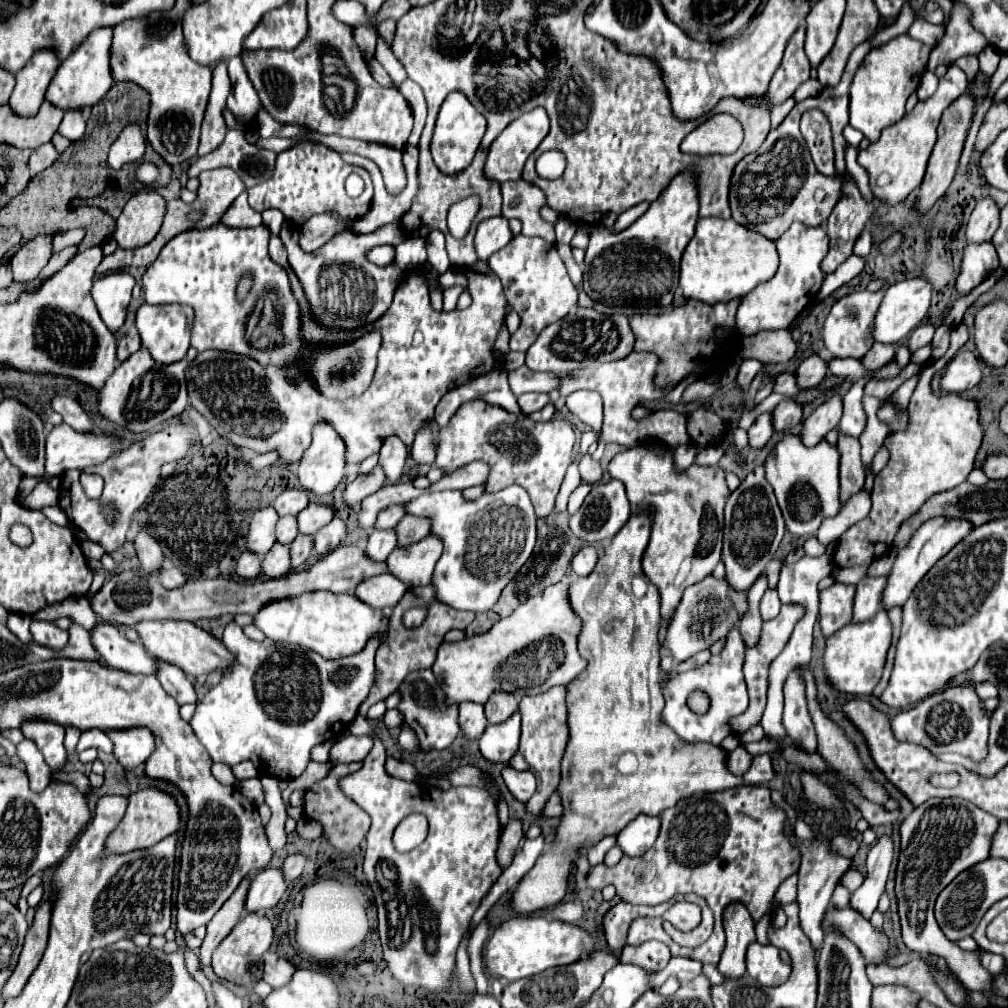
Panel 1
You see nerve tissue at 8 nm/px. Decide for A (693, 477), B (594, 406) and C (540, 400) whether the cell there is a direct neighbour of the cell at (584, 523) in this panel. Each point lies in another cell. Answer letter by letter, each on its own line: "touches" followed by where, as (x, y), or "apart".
A: touches (625, 492)
B: apart
C: apart

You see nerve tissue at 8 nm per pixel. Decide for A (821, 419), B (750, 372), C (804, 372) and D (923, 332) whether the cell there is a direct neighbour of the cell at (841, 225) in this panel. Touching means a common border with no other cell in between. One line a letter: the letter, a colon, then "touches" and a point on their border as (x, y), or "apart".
A: apart
B: apart
C: apart
D: apart

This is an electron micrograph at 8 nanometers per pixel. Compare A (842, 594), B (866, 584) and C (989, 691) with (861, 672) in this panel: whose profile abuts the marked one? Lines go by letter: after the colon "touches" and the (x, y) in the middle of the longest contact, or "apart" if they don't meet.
A: touches (839, 629)
B: touches (869, 619)
C: apart

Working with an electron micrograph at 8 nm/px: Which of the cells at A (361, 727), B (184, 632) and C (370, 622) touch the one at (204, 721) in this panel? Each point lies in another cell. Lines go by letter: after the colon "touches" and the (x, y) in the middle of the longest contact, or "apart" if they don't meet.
A: touches (351, 723)
B: touches (230, 651)
C: touches (320, 653)

